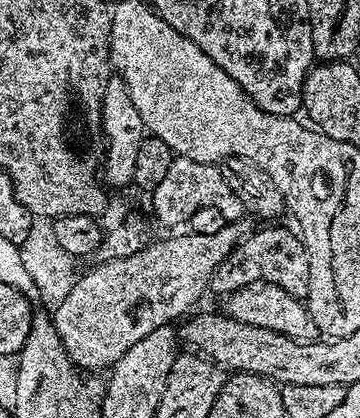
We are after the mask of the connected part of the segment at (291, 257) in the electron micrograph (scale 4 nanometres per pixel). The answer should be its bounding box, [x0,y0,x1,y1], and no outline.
[211,229,311,299]

